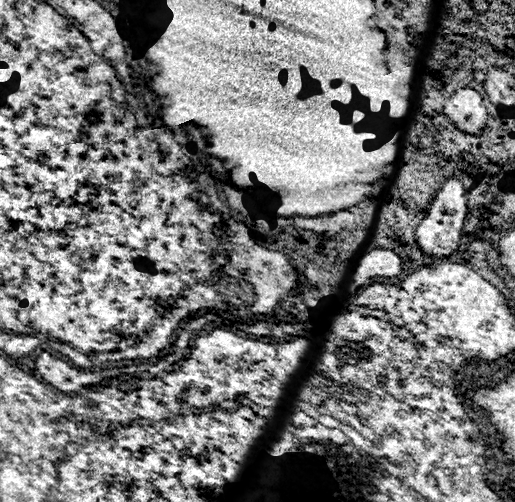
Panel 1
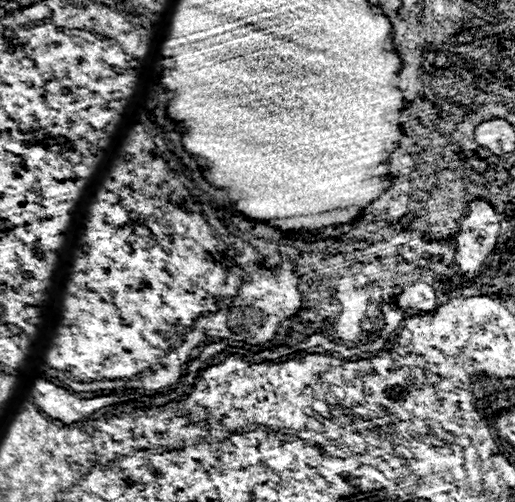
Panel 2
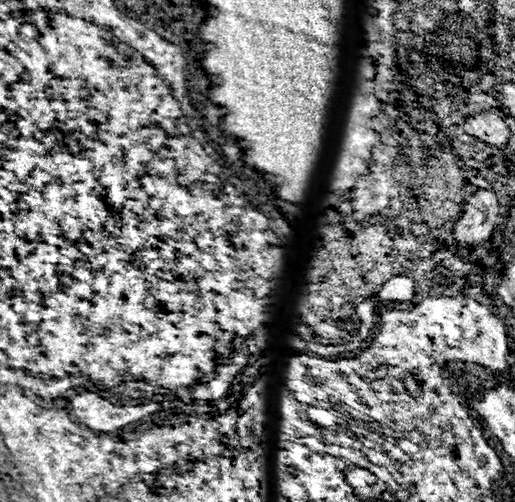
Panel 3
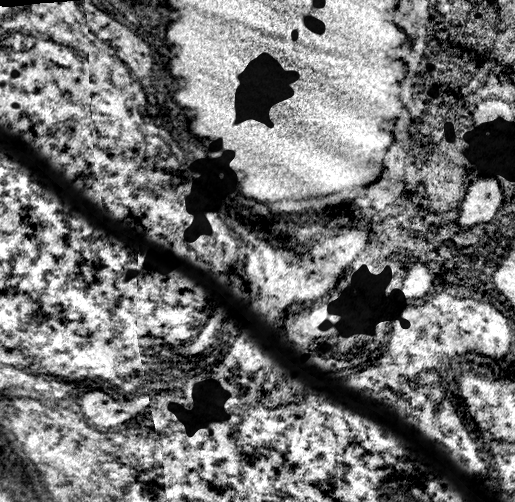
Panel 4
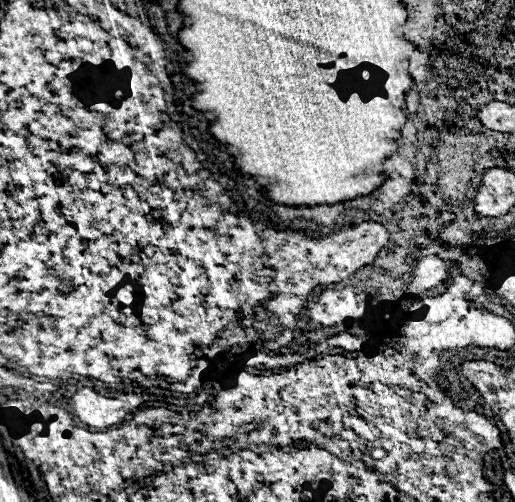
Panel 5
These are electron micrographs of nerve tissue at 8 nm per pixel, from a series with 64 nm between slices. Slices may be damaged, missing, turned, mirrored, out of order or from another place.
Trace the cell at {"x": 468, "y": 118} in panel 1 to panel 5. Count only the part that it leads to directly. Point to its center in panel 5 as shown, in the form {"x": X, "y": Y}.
{"x": 498, "y": 116}

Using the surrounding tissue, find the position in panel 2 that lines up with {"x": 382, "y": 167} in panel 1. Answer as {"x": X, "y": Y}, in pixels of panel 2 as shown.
{"x": 382, "y": 192}

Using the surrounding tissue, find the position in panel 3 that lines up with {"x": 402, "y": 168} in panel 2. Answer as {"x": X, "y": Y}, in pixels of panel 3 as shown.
{"x": 389, "y": 171}

